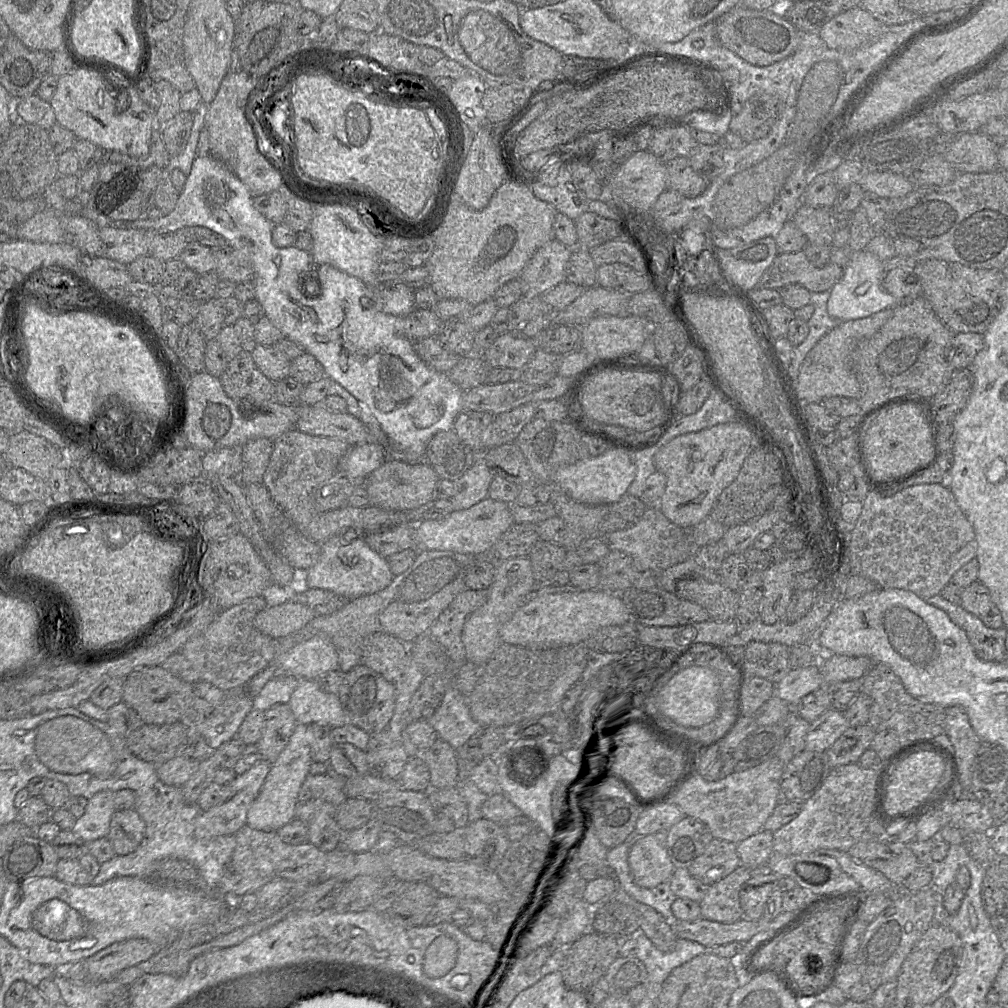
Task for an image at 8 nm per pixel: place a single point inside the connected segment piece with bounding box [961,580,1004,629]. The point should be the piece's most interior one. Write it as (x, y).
(976, 599)

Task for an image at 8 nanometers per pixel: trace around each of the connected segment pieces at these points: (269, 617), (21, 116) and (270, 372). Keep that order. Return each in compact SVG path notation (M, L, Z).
M297 602L266 607L255 617L255 626L265 635L277 640L303 629L314 618L314 612Z
M36 94L14 100L14 118L19 122L47 130L56 124L56 117L50 103Z
M256 344L249 354L258 369L276 383L289 376L291 360L275 345Z

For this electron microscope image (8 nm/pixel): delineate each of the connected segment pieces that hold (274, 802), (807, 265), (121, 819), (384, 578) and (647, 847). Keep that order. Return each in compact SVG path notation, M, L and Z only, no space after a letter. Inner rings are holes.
M297 723L288 744L272 762L259 795L247 812L247 824L253 829L270 832L277 831L293 820L299 791L311 764L310 726Z
M803 250L779 253L761 277L757 288L779 290L786 285L799 284L810 292L824 292L831 290L843 273L841 266L831 262L821 268L815 267Z
M134 809L116 810L110 821L107 835L117 856L124 856L137 849L143 840L145 823Z
M355 532L335 536L321 544L317 561L306 571L306 585L311 589L331 591L347 600L385 589L394 577L386 558L374 551L365 538Z
M667 831L640 837L630 847L628 863L635 882L644 888L654 888L669 882L675 866L666 848Z

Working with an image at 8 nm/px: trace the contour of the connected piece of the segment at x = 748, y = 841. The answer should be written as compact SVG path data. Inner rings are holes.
M762 829L737 843L736 851L742 865L748 869L759 869L773 854L773 832Z

